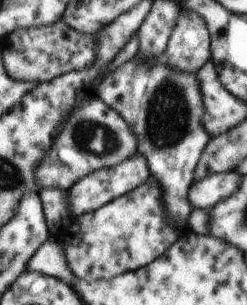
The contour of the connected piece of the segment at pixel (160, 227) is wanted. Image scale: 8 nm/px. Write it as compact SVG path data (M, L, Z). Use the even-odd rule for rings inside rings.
M149 175L147 181L137 189L91 213L84 213L75 220L73 229L77 231L75 233L71 231L71 241L63 243L69 269L79 279L91 281L108 280L121 273L145 267L147 263L161 257L175 243L179 233L182 236L189 231L188 223L183 227L177 227L165 221L167 221L167 211L163 207L163 191L157 179Z

